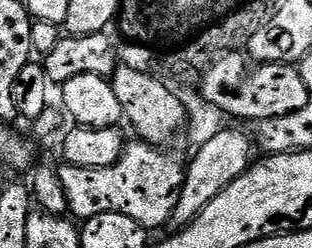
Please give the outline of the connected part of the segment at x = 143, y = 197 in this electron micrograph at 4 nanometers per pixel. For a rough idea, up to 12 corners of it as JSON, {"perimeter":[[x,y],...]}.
{"perimeter":[[128,143],[104,168],[59,168],[80,221],[125,214],[170,221],[184,161]]}

